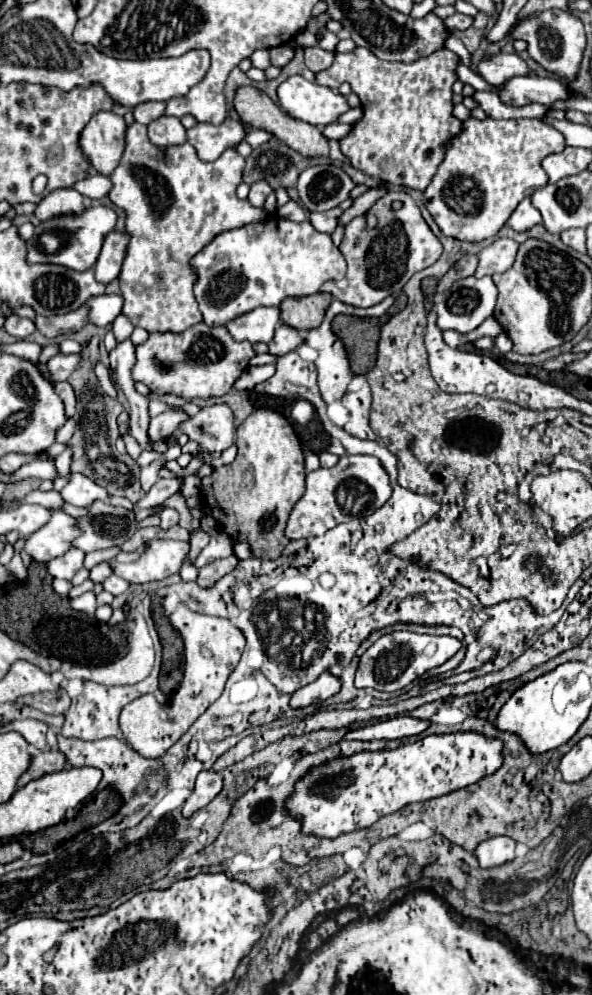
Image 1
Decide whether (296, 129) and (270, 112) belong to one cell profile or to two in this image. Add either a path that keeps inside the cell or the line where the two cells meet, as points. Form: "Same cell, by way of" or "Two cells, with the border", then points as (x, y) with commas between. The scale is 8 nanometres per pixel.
Same cell, by way of (282, 123)

